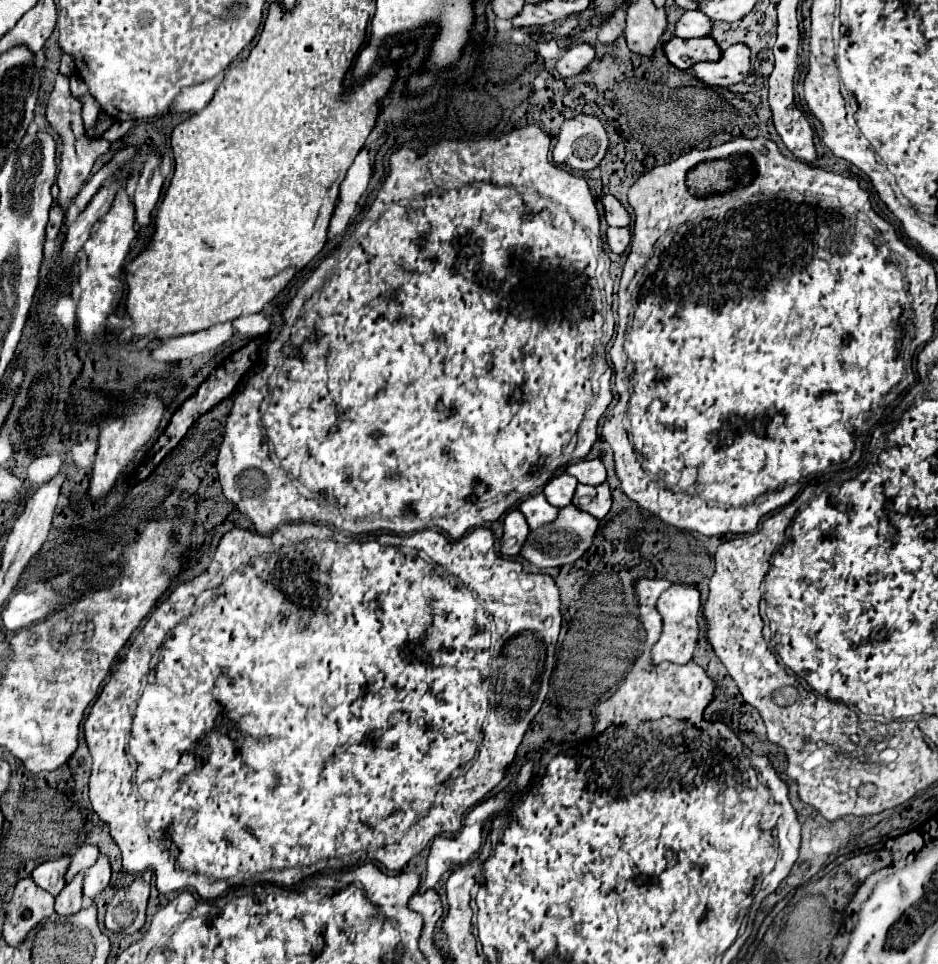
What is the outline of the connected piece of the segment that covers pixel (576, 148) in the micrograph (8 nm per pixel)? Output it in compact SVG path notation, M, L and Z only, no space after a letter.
M578 114L570 120L564 120L564 124L560 126L560 134L552 148L552 158L556 164L564 164L574 172L588 172L600 164L600 160L606 154L606 148L608 148L608 136L600 120L596 116Z

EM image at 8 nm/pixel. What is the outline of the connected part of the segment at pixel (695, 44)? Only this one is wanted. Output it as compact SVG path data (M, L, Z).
M670 38L664 46L664 54L668 62L680 70L690 68L696 62L708 62L720 58L720 48L712 38Z

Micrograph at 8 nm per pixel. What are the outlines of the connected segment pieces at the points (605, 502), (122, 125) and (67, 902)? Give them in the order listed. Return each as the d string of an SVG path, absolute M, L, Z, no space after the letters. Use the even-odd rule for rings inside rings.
M608 482L598 484L598 486L582 486L582 484L578 484L572 504L574 504L576 508L580 508L582 512L588 512L590 516L602 520L602 518L610 512L610 506L612 506L612 496L610 496ZM582 496L588 496L590 502L588 502L588 504L582 504L582 502L580 502Z
M128 120L128 122L114 122L112 128L110 128L108 132L104 132L104 138L110 140L110 142L114 142L114 140L122 138L132 126L134 126L134 120Z
M82 872L74 876L70 882L66 882L66 888L56 896L54 910L60 916L72 916L82 908Z

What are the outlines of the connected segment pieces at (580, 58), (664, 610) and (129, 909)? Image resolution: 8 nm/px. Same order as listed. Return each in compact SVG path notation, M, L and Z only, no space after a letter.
M586 42L582 44L572 44L570 48L566 48L566 52L558 58L556 62L556 70L570 78L570 76L576 76L580 74L590 62L594 60L594 48Z
M672 584L666 592L656 602L656 608L662 616L662 634L658 642L652 648L650 660L652 664L660 664L664 660L674 662L674 664L686 664L692 658L692 652L698 642L698 616L700 616L700 592L694 586L684 586L684 584Z
M146 870L130 886L118 890L106 906L104 924L110 932L134 934L146 922L146 906L150 896L152 872Z

